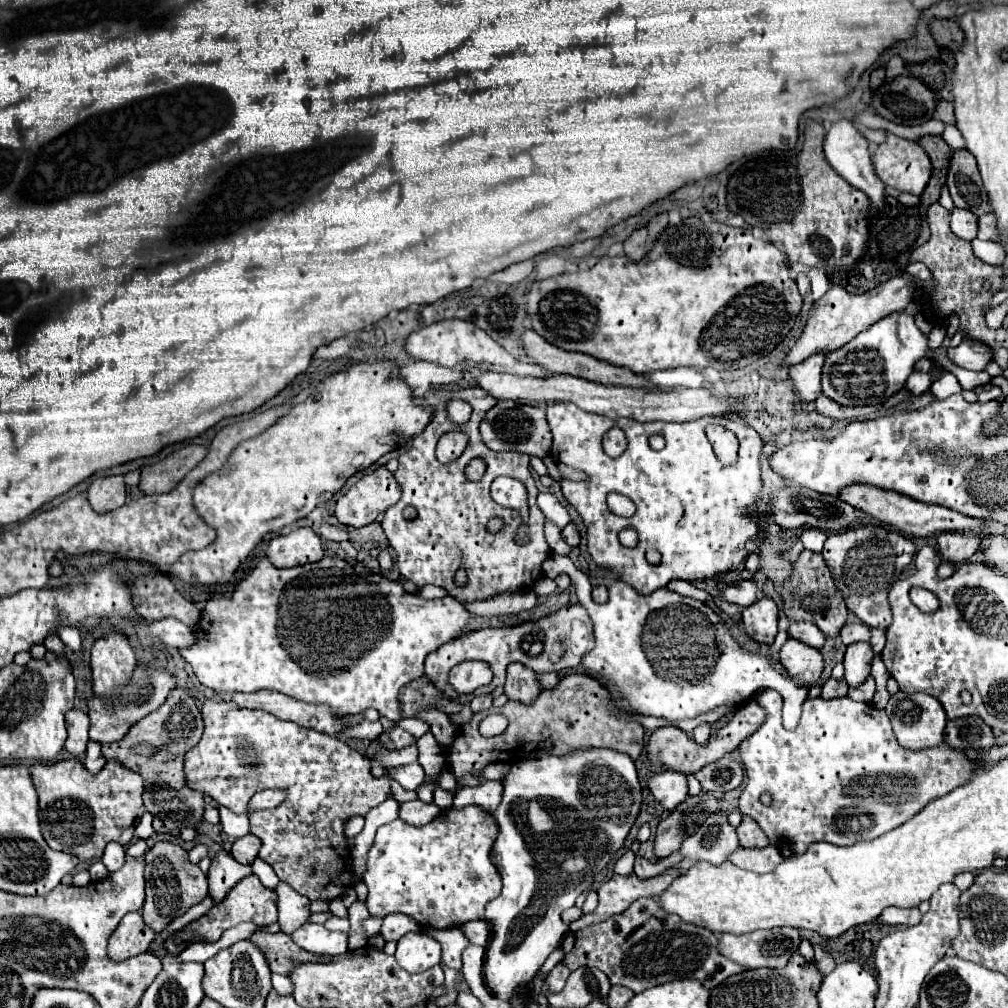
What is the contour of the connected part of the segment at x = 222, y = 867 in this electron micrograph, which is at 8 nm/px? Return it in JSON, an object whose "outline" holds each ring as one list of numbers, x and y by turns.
{"outline":[[219,853,213,863,211,869,207,873,209,877,209,895,213,897,213,901,221,901,225,897,225,893,245,875,251,873,249,865,241,865,239,861,233,861,231,855,227,853]]}

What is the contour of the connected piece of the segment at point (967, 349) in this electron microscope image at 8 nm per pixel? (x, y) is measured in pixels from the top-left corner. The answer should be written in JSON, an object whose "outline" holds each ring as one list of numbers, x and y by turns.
{"outline":[[963,339,957,347,949,347,947,355,955,365,959,365,963,369,973,369,973,371,983,371,985,365,993,357,989,346,983,345,975,339]]}

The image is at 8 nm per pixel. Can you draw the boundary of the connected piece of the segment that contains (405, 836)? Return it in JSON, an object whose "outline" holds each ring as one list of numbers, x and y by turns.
{"outline":[[475,805,463,809,445,809,439,813,437,819,423,827,405,825,405,821,401,819,381,825,365,859,363,883,369,891,365,901,367,911,381,917,389,913,405,913,419,925,433,929,453,929,469,921,483,919,485,905,501,891,499,871,489,859,489,849,493,847,495,837,497,823,493,821,493,815,487,815]]}

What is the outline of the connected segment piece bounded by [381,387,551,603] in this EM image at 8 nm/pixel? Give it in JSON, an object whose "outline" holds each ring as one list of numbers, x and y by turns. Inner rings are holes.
{"outline":[[441,387,441,389,427,391,421,403,433,409,433,417,423,429,423,433,411,437,409,443,411,447,403,455,399,455,399,469,395,471,395,479,401,485,403,495,393,507,385,511,381,521,381,527,389,539,389,547,395,553,395,565,399,573,405,579,413,581,417,587,423,585,443,587,459,603,485,601,501,593,521,593,533,589,535,583,543,577,543,569,541,569,543,561,551,555,551,549,543,535,545,515,539,511,535,503,539,491,529,471,529,455,515,453,515,451,495,453,479,437,479,423,485,417,485,413,493,405,497,405,497,401,493,401,493,397,489,397,483,389,477,387,457,389,457,391,449,391],[453,397,463,399,473,407,473,415,463,427,465,435,469,437,469,443,461,453,461,457,457,457,453,463,443,465,435,457,435,447,439,437,447,431,461,431,461,425,453,425,445,417,445,403],[473,457,483,457,485,461,489,461,487,471,479,483,471,483,463,477,463,467],[499,475,519,479,527,487,529,513,531,513,527,525,531,527,531,541,525,545,515,539,519,527,523,525,519,513,497,505,489,495,489,487,493,479],[495,515,505,519,505,529,497,535,491,535,487,533,485,523],[459,567,463,567,469,577,469,583,463,589,453,583,453,575]]}

